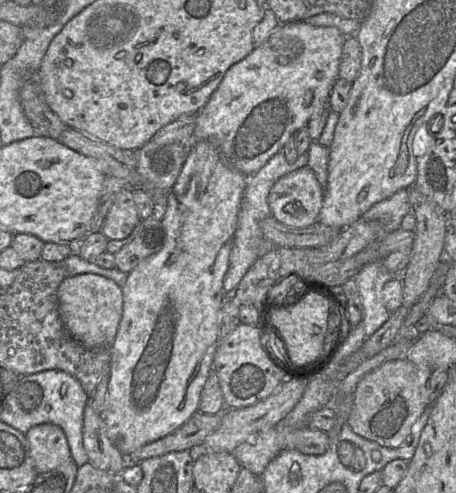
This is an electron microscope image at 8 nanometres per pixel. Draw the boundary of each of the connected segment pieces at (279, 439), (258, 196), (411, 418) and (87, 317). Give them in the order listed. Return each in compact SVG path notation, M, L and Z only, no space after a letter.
M280 423L240 444L232 454L243 468L261 476L270 461L284 450L322 455L328 448L329 437L326 432L308 427L291 428Z
M279 151L255 174L247 177L246 188L242 196L238 214L237 228L231 242L228 270L223 280L223 287L226 293L233 292L251 265L259 257L265 255L275 247L272 242L264 238L260 227L260 222L271 216L268 204L270 189L282 176L307 166L308 154L308 151L300 154L294 163L288 163L283 152Z
M405 357L385 362L358 383L347 423L356 434L383 447L402 446L411 437L413 425L428 405L428 380L432 372L429 366L412 363Z
M79 274L62 281L57 292L58 309L67 333L90 349L110 348L123 312L122 288L113 280L97 274Z

